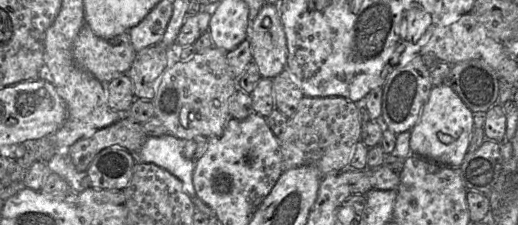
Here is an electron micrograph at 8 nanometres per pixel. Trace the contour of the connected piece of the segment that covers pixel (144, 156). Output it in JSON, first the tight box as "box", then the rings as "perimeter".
{"box":[134,134,197,199],"perimeter":[[[169,134],[149,136],[134,155],[137,162],[153,163],[177,177],[182,182],[184,192],[192,199],[197,196],[193,184],[196,161],[184,157],[184,145],[185,140]]]}

